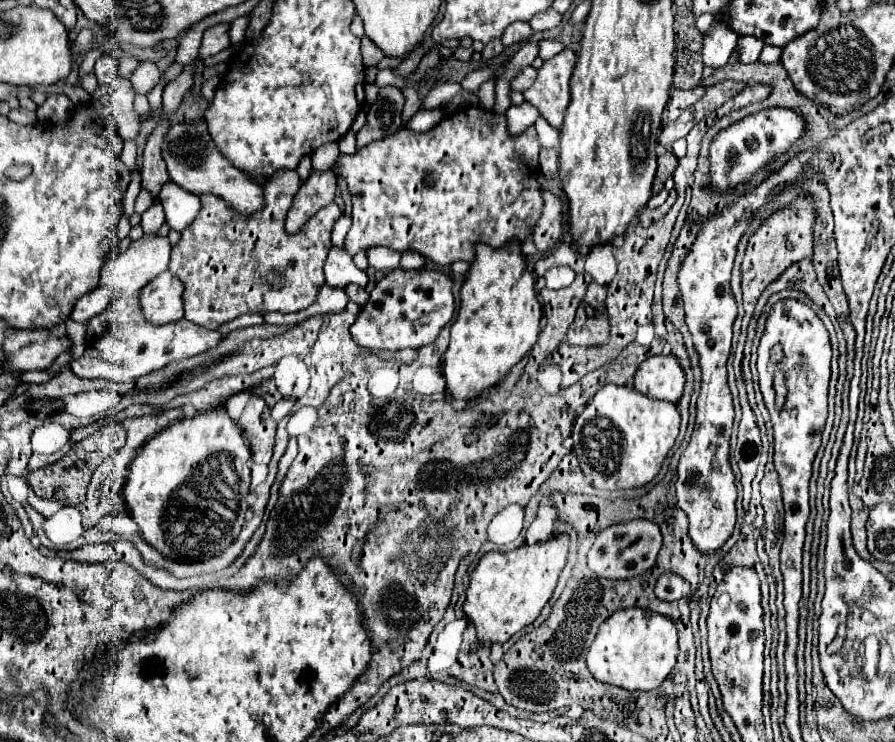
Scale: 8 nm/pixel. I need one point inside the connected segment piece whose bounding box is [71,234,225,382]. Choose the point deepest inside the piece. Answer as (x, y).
(132, 347)

